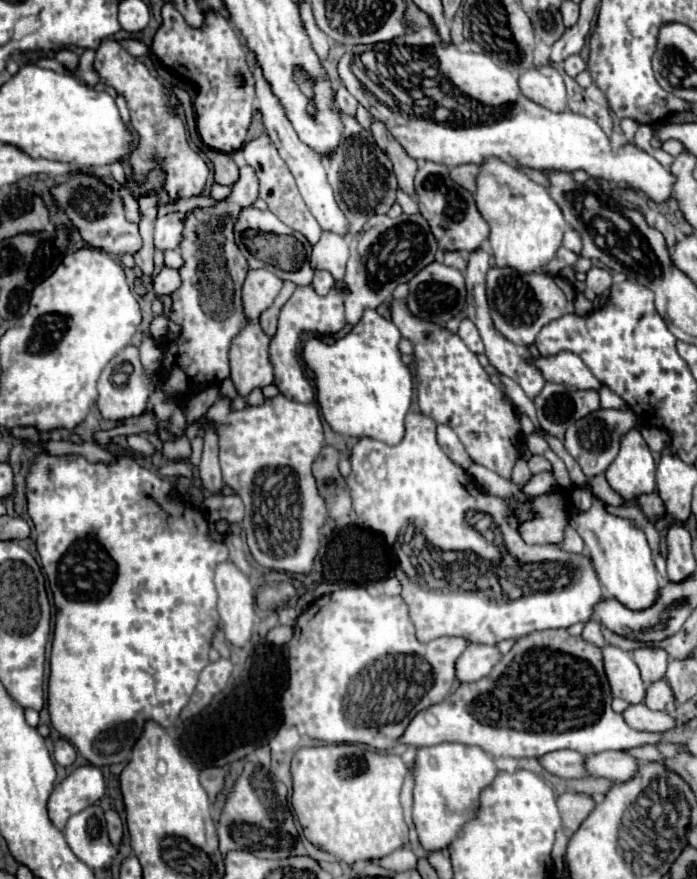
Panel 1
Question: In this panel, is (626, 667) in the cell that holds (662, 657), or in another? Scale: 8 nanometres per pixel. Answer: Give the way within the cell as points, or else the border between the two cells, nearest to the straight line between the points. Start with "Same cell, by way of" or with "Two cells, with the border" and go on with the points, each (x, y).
Two cells, with the border (631, 651), (634, 662), (636, 662), (637, 667), (640, 669), (640, 676), (641, 679), (644, 681), (644, 684)

